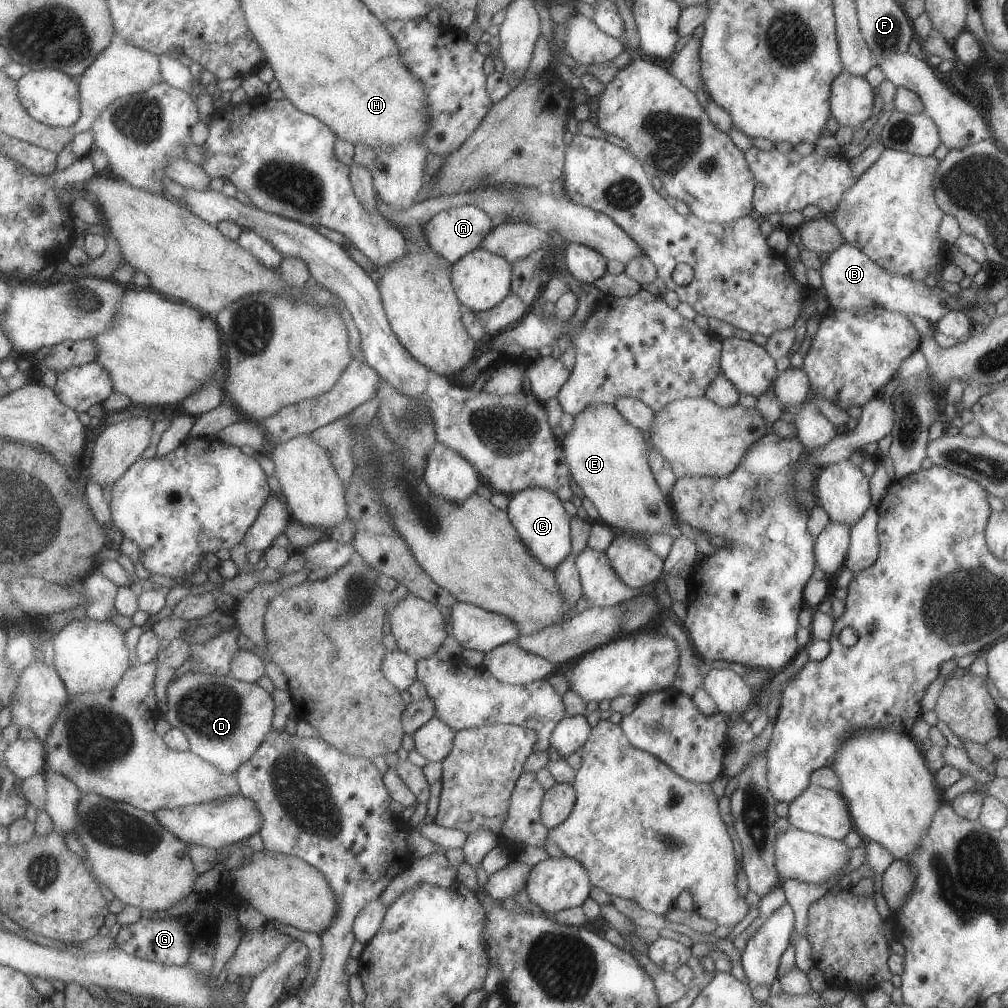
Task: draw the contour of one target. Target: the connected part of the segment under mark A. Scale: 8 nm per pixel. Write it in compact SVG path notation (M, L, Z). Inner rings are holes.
M468 205L436 214L432 220L426 222L423 230L426 233L426 238L430 240L432 248L436 252L440 252L446 260L455 264L466 255L482 247L486 238L494 232L494 228L496 227L494 218L488 212L484 212L480 206Z

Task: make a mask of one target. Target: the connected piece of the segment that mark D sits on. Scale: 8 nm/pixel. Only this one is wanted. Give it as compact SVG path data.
M196 670L182 674L170 684L168 704L170 712L166 718L173 727L186 731L192 751L214 762L222 772L236 775L274 732L278 710L272 693L260 684L238 680L233 674L216 676Z

